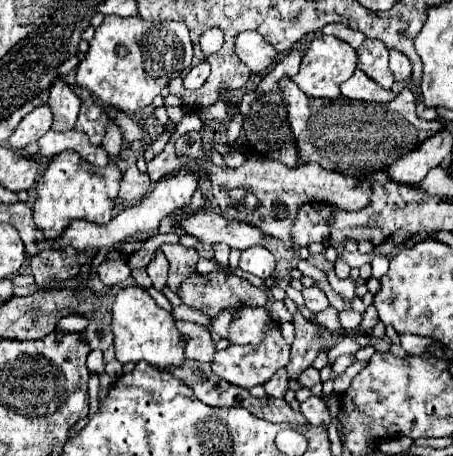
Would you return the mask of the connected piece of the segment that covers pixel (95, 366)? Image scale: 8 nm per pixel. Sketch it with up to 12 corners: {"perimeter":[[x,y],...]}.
{"perimeter":[[91,351],[86,366],[90,372],[105,372],[103,352]]}

